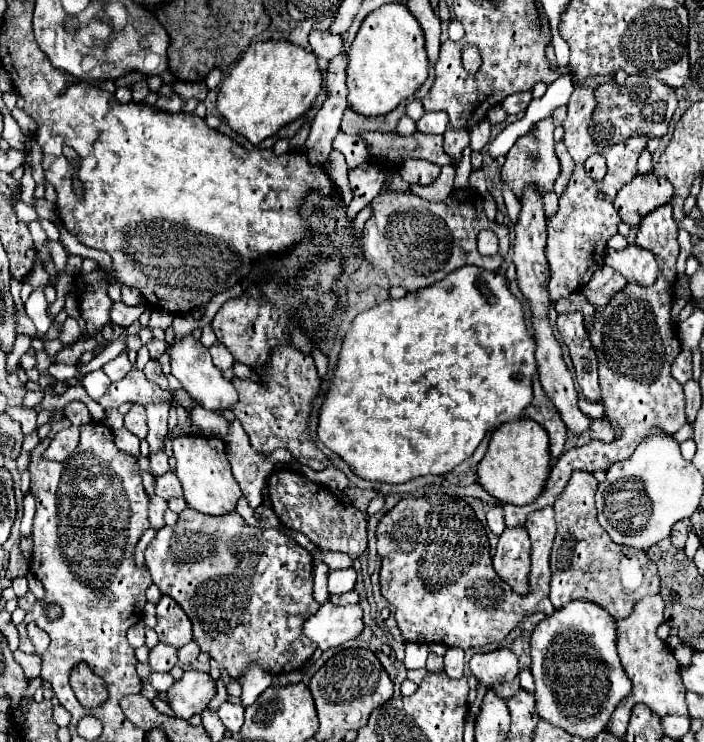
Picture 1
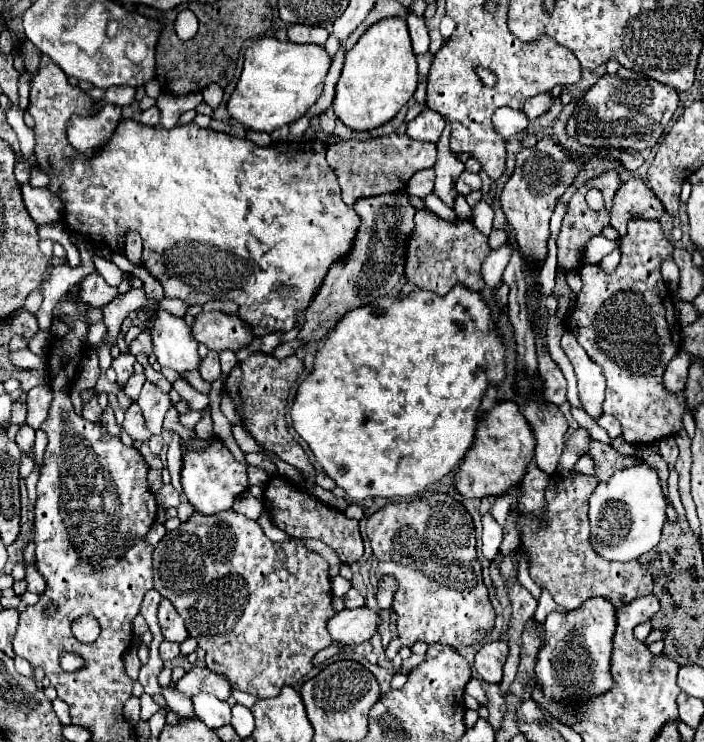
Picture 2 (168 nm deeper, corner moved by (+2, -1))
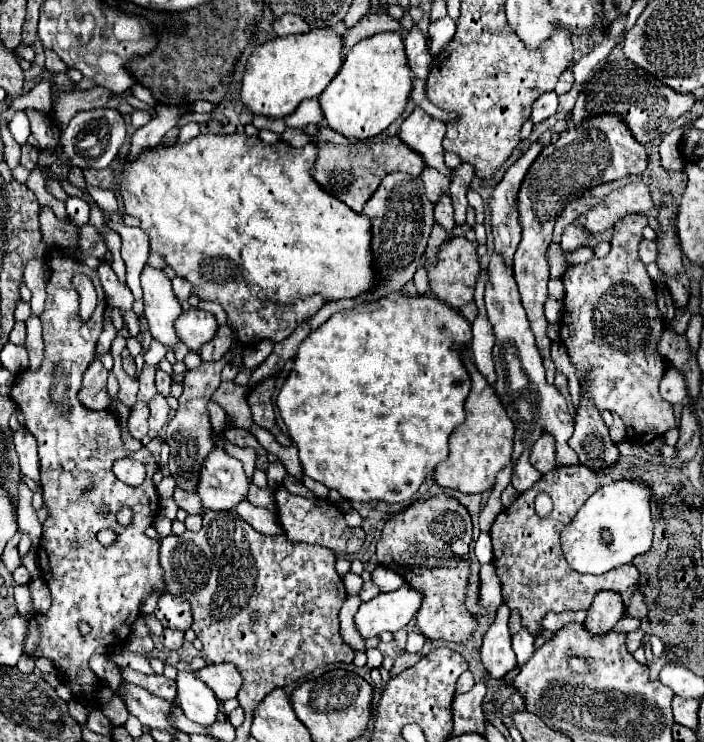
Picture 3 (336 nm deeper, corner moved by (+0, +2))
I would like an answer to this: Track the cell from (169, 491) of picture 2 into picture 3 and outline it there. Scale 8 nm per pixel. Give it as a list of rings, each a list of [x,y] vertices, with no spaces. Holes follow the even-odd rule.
[[[178,487],[175,488],[173,493],[175,502],[179,505],[179,508],[184,509],[189,515],[204,513],[204,508],[201,504],[201,500],[197,493],[186,492]]]

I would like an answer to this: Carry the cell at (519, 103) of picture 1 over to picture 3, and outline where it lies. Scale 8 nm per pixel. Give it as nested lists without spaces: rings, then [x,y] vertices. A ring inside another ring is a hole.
[[[551,90],[547,94],[541,94],[535,102],[533,102],[533,114],[531,114],[531,120],[537,124],[537,122],[543,122],[545,118],[553,116],[557,112],[557,94]]]

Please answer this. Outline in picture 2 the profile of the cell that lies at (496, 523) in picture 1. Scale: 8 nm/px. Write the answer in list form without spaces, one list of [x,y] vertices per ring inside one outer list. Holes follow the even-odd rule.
[[[487,513],[483,515],[483,535],[481,535],[481,551],[487,561],[493,561],[495,555],[499,553],[499,545],[503,541],[503,529],[495,523],[495,519]]]

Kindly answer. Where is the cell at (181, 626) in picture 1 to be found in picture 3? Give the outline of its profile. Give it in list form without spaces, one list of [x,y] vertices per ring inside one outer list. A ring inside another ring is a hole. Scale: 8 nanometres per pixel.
[[[163,594],[159,598],[153,614],[165,628],[173,628],[173,630],[181,630],[181,632],[191,628],[191,608],[181,596]]]

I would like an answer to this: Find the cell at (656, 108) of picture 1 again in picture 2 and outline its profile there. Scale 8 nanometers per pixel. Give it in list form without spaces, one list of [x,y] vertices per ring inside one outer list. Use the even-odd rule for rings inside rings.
[[[621,67],[615,75],[605,73],[603,77],[599,77],[599,81],[585,93],[583,101],[575,105],[575,111],[567,121],[567,135],[577,139],[581,145],[593,149],[595,147],[617,147],[617,149],[635,149],[635,151],[651,149],[663,135],[677,105],[679,105],[679,93],[673,87],[661,85],[659,81],[647,75]]]

